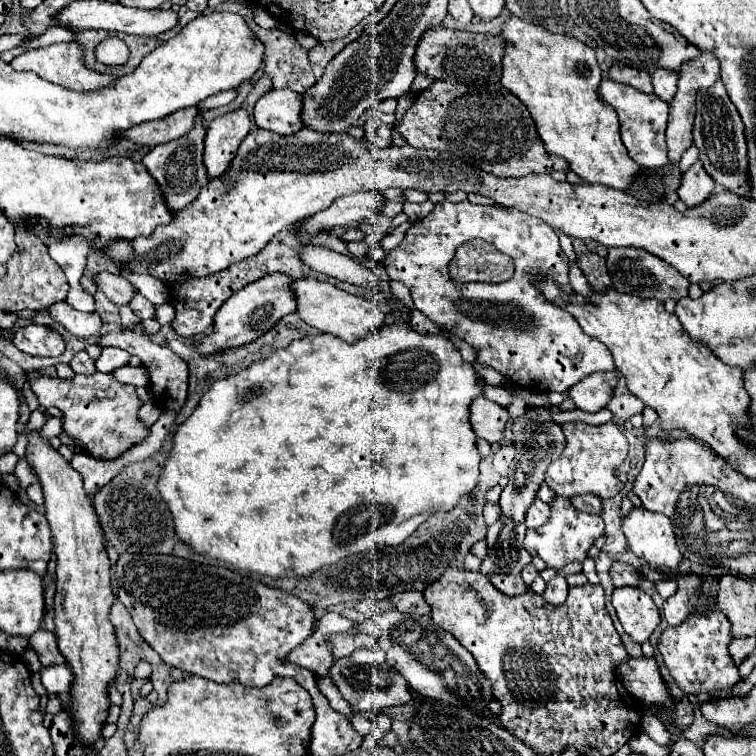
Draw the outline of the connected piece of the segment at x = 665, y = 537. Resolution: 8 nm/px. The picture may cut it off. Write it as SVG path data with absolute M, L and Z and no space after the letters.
M632 509L622 521L622 529L634 555L644 559L650 567L674 571L680 565L682 553L668 517L648 509Z

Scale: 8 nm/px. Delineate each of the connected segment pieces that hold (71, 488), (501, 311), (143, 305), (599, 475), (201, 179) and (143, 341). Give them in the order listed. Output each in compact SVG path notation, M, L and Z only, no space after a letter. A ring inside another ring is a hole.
M38 429L30 431L26 437L28 445L24 457L38 475L38 483L44 493L46 519L54 539L58 573L54 621L60 653L66 657L74 673L72 717L76 719L78 737L90 745L98 739L108 715L110 703L106 697L106 687L118 669L118 643L110 623L110 607L114 603L110 559L106 555L100 519L82 487L82 475L50 445L48 439L40 435Z
M442 201L434 207L434 211L416 221L404 235L402 243L384 259L386 273L390 281L404 283L410 293L414 307L422 311L430 321L444 327L454 337L460 337L476 351L476 363L486 365L502 373L508 381L514 385L520 385L530 391L560 391L564 393L568 387L578 383L590 373L596 371L616 371L614 359L608 353L608 347L600 341L594 341L588 337L578 321L564 309L550 303L534 285L530 279L530 273L541 273L556 278L561 274L561 279L552 279L558 283L562 290L568 294L573 292L569 281L570 259L560 249L560 241L556 231L546 225L542 219L532 217L528 213L522 213L514 207L502 207L502 205L474 205L470 201L450 203ZM468 239L484 239L486 243L492 243L500 253L510 255L514 259L514 277L504 283L454 283L448 275L448 263L454 257L454 251L458 245L468 243Z
M140 291L134 293L134 297L132 297L132 301L128 303L128 307L130 307L130 309L132 309L140 319L154 317L154 305L148 303L148 301L144 299L144 295L140 295Z
M572 421L564 423L564 435L568 445L546 471L548 487L558 497L568 497L568 499L584 493L594 493L602 499L618 495L624 485L614 477L614 469L620 467L620 463L628 453L628 439L620 431L620 427L614 421L604 425L588 425L582 421Z
M198 113L198 117L194 119L194 127L182 135L180 139L174 139L174 141L168 141L168 143L162 143L162 145L156 145L144 159L142 163L146 165L146 169L150 171L150 175L156 179L156 183L160 185L166 201L168 201L168 207L172 211L178 211L178 209L184 209L186 205L190 205L200 189L208 183L208 173L206 173L206 167L204 167L204 161L202 161L202 153L204 153L204 135L206 135L206 129L204 129L204 113Z
M140 323L134 325L132 329L124 329L120 333L108 333L104 337L100 337L100 345L114 345L120 349L126 349L130 355L136 355L142 359L144 367L150 373L150 389L154 393L154 401L158 407L162 409L182 409L188 397L188 363L184 359L180 359L176 353L172 353L168 347L156 345L152 341L148 341L144 329L140 329Z

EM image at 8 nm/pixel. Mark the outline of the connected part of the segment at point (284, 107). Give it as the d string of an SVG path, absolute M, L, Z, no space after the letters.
M270 89L254 105L254 121L262 129L292 135L304 125L300 121L302 95L290 89Z

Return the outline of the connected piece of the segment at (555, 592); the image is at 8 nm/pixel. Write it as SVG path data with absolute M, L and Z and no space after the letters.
M554 577L552 581L546 583L546 591L542 593L542 597L552 603L552 605L562 605L568 597L568 583L564 577Z

